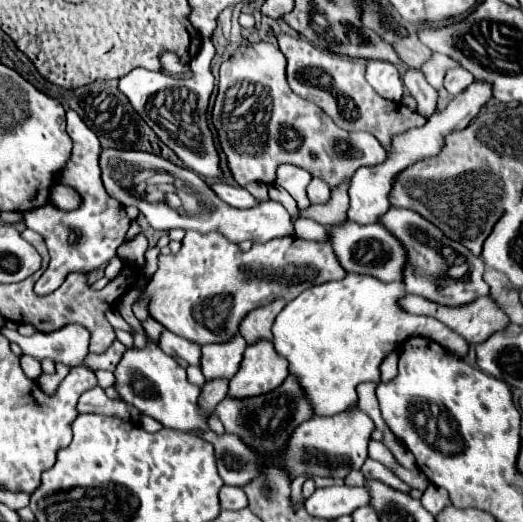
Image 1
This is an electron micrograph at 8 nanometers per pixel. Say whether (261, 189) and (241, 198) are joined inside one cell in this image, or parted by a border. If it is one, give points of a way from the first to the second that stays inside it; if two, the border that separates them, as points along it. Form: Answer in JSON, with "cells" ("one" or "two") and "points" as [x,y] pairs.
{"cells":"two","points":[[245,187],[255,198],[259,200],[259,202]]}

